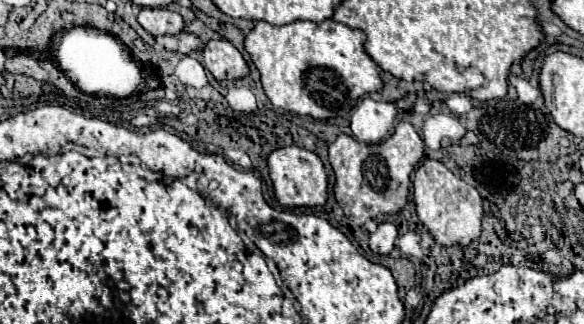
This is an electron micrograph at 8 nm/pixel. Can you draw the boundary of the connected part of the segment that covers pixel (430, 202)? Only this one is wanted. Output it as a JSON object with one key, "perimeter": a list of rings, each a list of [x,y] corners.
{"perimeter":[[[424,159],[414,173],[414,201],[418,219],[442,245],[468,245],[480,235],[482,199],[474,187],[456,177],[444,163]]]}

